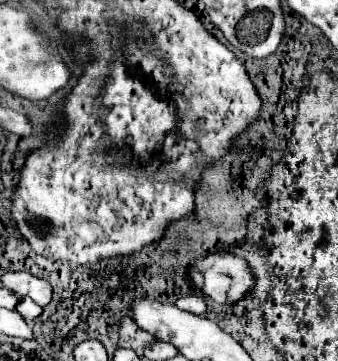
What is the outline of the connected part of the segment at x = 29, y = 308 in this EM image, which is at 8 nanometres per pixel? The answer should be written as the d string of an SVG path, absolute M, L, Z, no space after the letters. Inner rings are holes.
M28 297L20 299L20 303L16 305L16 311L26 319L26 323L32 323L38 315L42 315L42 307L36 305L36 303L34 303L32 299L28 299Z

